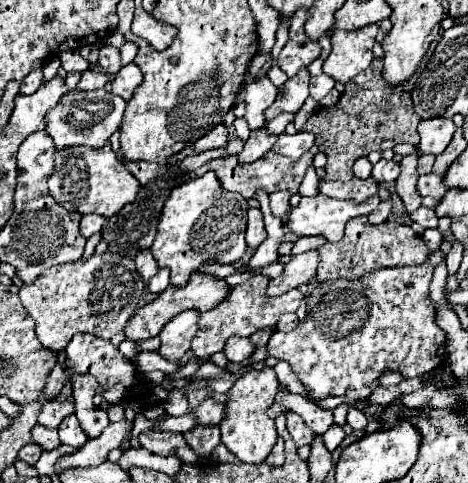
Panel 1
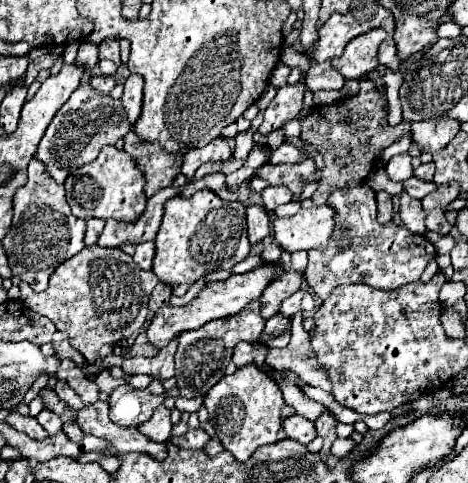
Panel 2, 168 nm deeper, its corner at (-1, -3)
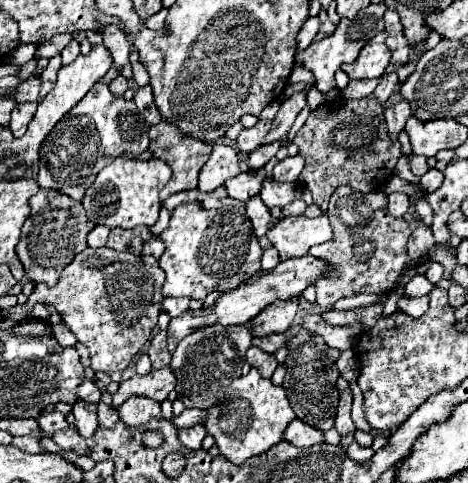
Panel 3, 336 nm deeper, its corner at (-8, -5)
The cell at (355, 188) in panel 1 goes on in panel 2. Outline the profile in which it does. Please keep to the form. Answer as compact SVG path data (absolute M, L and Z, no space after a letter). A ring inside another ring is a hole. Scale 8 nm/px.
M363 185L351 189L337 189L329 195L327 205L335 211L335 229L349 230L349 235L341 235L341 239L331 239L327 249L307 251L309 265L305 271L305 281L309 289L325 301L331 291L345 283L365 283L373 289L399 289L407 283L419 281L423 269L435 257L435 247L421 235L413 235L401 225L393 221L381 224L377 221L376 193Z

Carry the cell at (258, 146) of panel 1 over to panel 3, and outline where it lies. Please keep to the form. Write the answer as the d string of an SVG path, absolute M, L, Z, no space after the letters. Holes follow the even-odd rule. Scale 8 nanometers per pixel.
M264 167L256 169L256 171L246 171L246 173L240 173L240 175L232 177L232 179L226 181L228 195L234 197L234 199L240 199L240 201L248 201L250 197L260 193L260 185L262 185L264 177L266 177Z

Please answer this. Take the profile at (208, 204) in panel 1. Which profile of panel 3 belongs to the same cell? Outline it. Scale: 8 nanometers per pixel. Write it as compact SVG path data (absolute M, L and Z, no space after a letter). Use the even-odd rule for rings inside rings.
M198 201L180 205L172 211L170 225L162 231L160 239L166 245L158 261L166 273L164 297L204 299L212 291L236 289L260 269L262 249L244 207L204 209Z

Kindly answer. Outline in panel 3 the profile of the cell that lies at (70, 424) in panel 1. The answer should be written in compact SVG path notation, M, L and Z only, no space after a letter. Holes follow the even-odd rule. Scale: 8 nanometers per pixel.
M76 401L72 409L76 421L74 427L82 437L92 437L92 433L98 429L98 419L96 419L96 405L90 405L86 401Z

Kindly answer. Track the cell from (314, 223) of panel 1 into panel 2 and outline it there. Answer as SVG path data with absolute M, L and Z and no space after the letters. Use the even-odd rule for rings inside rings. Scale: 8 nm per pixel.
M327 205L301 209L293 217L275 219L271 223L275 241L287 253L327 247L333 225L335 225L333 209L327 207Z

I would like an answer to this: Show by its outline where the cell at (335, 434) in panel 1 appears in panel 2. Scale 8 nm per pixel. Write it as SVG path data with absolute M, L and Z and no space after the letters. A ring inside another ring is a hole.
M337 439L333 443L333 447L331 447L331 453L341 459L341 457L349 455L353 449L355 449L355 441L353 439Z

